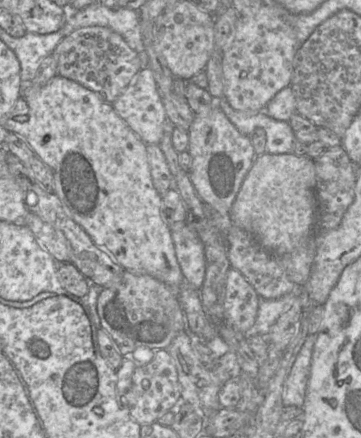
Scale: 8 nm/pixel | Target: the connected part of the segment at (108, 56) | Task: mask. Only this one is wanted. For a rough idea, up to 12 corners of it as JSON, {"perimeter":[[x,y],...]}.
{"perimeter":[[108,27],[79,28],[52,53],[57,75],[110,104],[142,69]]}

